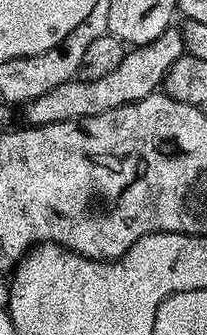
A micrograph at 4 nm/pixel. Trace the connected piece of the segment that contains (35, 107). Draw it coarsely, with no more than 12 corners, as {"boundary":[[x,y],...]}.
{"boundary":[[169,31],[114,75],[75,79],[27,106],[27,124],[79,123],[145,101],[185,53]]}

